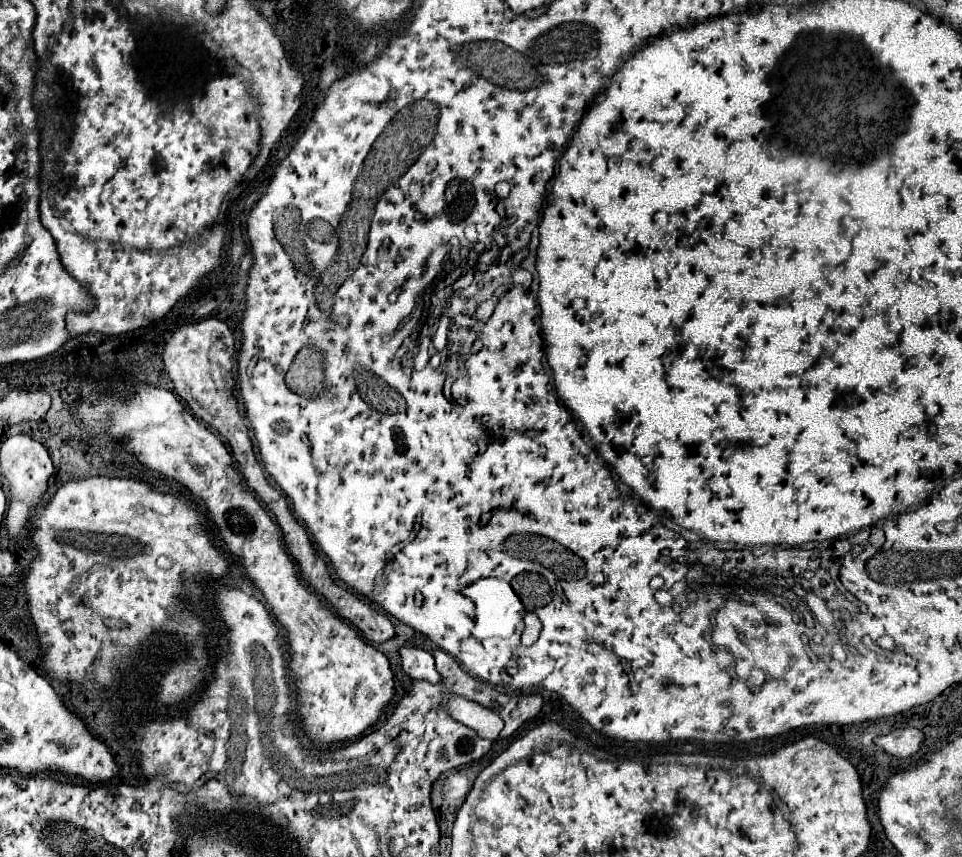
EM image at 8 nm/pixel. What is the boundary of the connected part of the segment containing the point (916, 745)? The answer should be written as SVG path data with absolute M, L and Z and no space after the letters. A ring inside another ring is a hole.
M907 727L907 729L897 729L889 735L877 737L875 743L879 747L883 747L889 755L895 755L899 759L907 759L907 757L913 757L921 749L923 737L925 737L923 731Z

